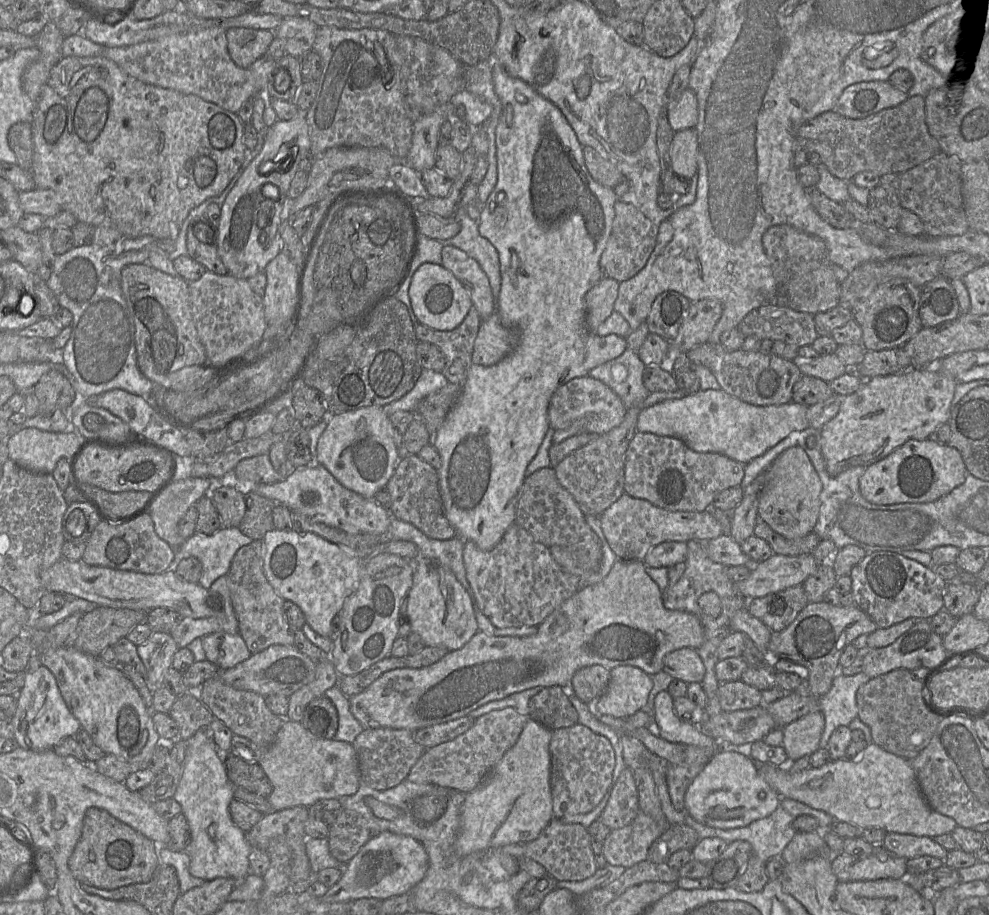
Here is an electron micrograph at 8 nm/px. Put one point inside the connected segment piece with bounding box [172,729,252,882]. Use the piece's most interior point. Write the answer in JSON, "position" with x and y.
{"position":[218,848]}

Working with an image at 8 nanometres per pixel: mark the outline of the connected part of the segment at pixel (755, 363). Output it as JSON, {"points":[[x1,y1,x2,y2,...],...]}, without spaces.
{"points":[[706,342,687,352,694,365,707,367,717,379,722,390,756,406,780,405,792,401,793,386,802,376,794,361,763,354,760,351,727,351,718,344]]}

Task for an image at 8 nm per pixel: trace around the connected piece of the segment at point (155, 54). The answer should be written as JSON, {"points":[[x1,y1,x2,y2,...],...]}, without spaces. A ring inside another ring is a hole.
{"points":[[212,27,188,34,166,36,128,47,105,48,100,56,113,61,125,73,143,83,172,89,183,94,196,95,207,102,214,103,236,114,245,101,259,94,251,71,238,67,231,59,227,48,226,30,222,27]]}

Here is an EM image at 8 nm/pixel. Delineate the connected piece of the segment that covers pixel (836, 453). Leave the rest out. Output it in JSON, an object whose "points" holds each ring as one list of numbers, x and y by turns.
{"points":[[935,368,863,379,854,393,843,398,836,416,820,430,827,473,836,477,851,467,868,467,910,439,928,439,939,426,948,423,957,384]]}

